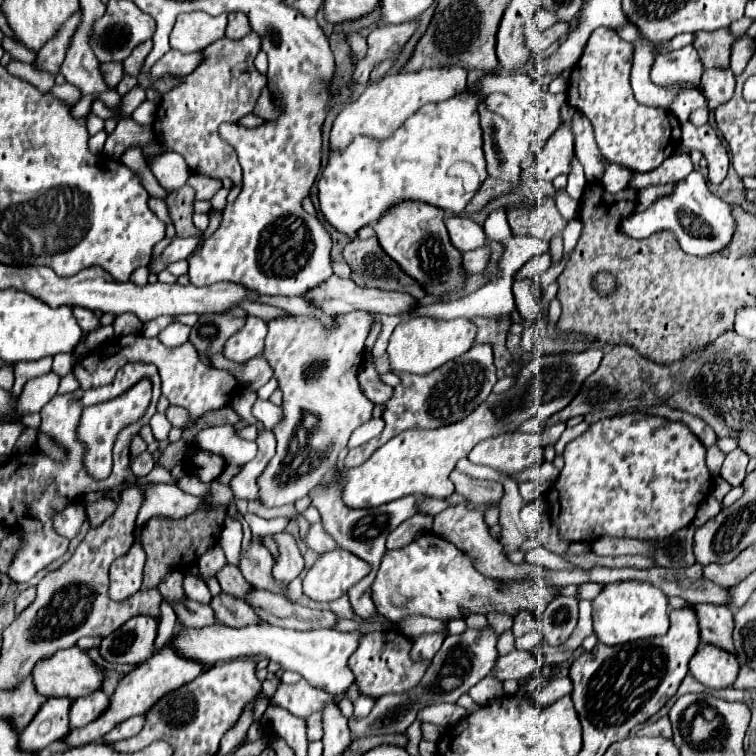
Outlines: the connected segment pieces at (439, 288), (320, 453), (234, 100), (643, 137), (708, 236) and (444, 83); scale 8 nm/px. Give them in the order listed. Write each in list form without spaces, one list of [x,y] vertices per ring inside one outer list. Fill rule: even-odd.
[[[400,201],[388,207],[374,225],[382,249],[400,263],[400,267],[424,285],[428,295],[446,295],[464,287],[464,273],[460,269],[460,251],[450,245],[448,229],[444,225],[444,209],[424,201]]]
[[[364,311],[340,315],[336,321],[338,329],[332,333],[324,331],[322,323],[314,317],[304,315],[272,319],[268,323],[266,347],[262,355],[270,361],[274,375],[280,381],[280,389],[284,393],[284,419],[272,429],[278,443],[276,455],[258,477],[260,501],[266,507],[282,507],[308,495],[322,481],[324,473],[336,467],[338,453],[348,445],[352,431],[372,419],[374,403],[360,391],[358,385],[358,371],[364,359],[364,341],[368,337],[372,317]],[[316,361],[322,365],[322,371],[308,377],[308,367]],[[304,413],[316,415],[318,423],[314,433],[310,431],[300,447],[302,453],[298,453],[294,451],[294,443],[300,417]]]
[[[254,31],[242,39],[222,37],[198,51],[202,55],[198,67],[184,77],[176,77],[180,83],[164,93],[154,121],[154,135],[166,151],[180,153],[190,171],[214,179],[228,177],[234,185],[242,183],[238,157],[234,149],[220,139],[218,125],[224,121],[238,121],[242,115],[254,111],[266,85],[266,77],[254,67],[260,49],[262,41]],[[240,87],[248,87],[250,93],[238,93]]]
[[[598,27],[592,31],[588,45],[576,63],[568,81],[568,103],[582,111],[596,133],[600,153],[632,171],[652,171],[680,147],[680,121],[666,109],[640,105],[632,95],[630,71],[634,45],[624,41],[614,29]]]
[[[692,171],[688,177],[672,183],[672,193],[658,197],[646,211],[634,213],[632,221],[624,225],[624,231],[630,237],[650,237],[658,231],[672,231],[682,247],[682,251],[690,255],[708,255],[724,245],[728,245],[728,239],[732,237],[734,221],[730,213],[730,205],[716,197],[702,177],[700,171]]]
[[[428,69],[422,73],[386,75],[378,83],[370,83],[368,89],[356,101],[348,103],[334,119],[330,133],[330,151],[346,149],[356,135],[368,135],[372,139],[388,139],[424,103],[444,101],[464,89],[466,89],[464,69]]]

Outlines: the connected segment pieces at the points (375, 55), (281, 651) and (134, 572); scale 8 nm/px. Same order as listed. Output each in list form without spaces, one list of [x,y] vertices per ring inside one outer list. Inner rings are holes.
[[[418,19],[408,21],[408,23],[400,23],[400,25],[386,25],[386,27],[376,27],[370,35],[368,35],[368,51],[366,57],[362,61],[358,61],[352,83],[368,83],[370,79],[370,71],[382,63],[384,59],[398,59],[400,51],[404,49],[404,45],[408,43],[408,39],[414,35],[414,31],[418,29]]]
[[[208,625],[202,629],[194,627],[182,627],[178,629],[170,641],[168,647],[176,651],[180,657],[188,661],[202,661],[202,663],[218,663],[218,661],[230,661],[240,657],[268,657],[270,661],[276,661],[282,665],[284,671],[296,671],[300,673],[310,685],[316,685],[330,693],[344,693],[348,685],[354,681],[352,671],[348,669],[348,659],[358,649],[360,639],[364,633],[360,631],[336,631],[336,629],[316,629],[316,631],[292,631],[272,625],[248,625],[242,629],[228,627],[228,625]]]
[[[136,541],[132,549],[118,557],[110,567],[110,599],[126,599],[132,593],[136,593],[142,585],[144,577],[144,565],[146,565],[146,553],[142,549],[142,543]]]

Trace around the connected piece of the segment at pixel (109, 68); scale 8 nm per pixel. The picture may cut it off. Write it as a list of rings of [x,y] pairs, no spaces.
[[[102,63],[102,71],[104,71],[106,83],[108,83],[110,87],[116,87],[118,81],[124,77],[122,63]]]

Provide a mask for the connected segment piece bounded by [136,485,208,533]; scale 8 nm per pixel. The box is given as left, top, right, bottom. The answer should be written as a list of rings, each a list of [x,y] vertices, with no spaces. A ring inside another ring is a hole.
[[[142,485],[146,491],[146,501],[136,519],[136,533],[152,517],[184,519],[196,511],[208,511],[202,497],[184,493],[176,485]]]

